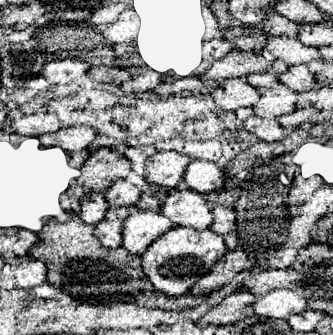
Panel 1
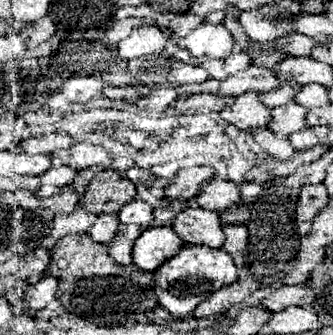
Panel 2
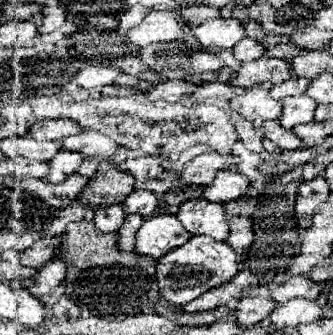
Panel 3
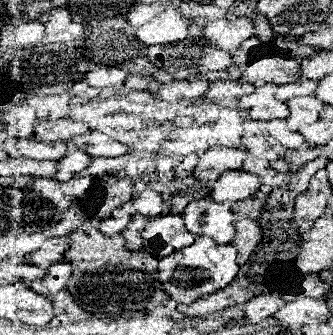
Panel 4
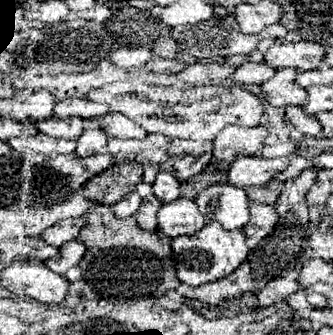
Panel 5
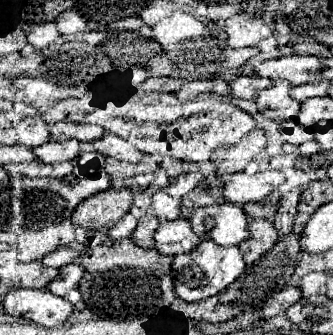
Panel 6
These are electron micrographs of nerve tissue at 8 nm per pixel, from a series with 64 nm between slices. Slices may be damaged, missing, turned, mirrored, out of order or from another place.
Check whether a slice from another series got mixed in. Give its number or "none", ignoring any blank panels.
none

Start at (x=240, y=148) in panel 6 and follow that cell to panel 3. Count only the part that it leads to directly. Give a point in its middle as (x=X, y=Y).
(x=200, y=172)

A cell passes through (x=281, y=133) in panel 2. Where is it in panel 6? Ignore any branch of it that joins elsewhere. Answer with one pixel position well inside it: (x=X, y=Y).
(x=312, y=110)

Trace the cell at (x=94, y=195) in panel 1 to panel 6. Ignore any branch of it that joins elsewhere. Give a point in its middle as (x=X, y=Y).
(x=124, y=228)

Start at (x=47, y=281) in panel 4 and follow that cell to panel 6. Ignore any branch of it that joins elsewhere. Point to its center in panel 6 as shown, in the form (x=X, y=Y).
(x=70, y=276)

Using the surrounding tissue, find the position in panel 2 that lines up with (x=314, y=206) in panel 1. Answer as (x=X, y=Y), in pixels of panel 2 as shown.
(x=319, y=224)

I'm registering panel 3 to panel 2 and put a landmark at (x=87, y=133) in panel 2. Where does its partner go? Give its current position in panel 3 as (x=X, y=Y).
(x=89, y=120)

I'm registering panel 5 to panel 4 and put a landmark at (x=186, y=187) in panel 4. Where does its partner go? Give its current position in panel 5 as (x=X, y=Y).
(x=196, y=170)

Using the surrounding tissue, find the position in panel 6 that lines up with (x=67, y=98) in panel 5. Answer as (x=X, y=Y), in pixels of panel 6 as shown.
(x=54, y=120)

